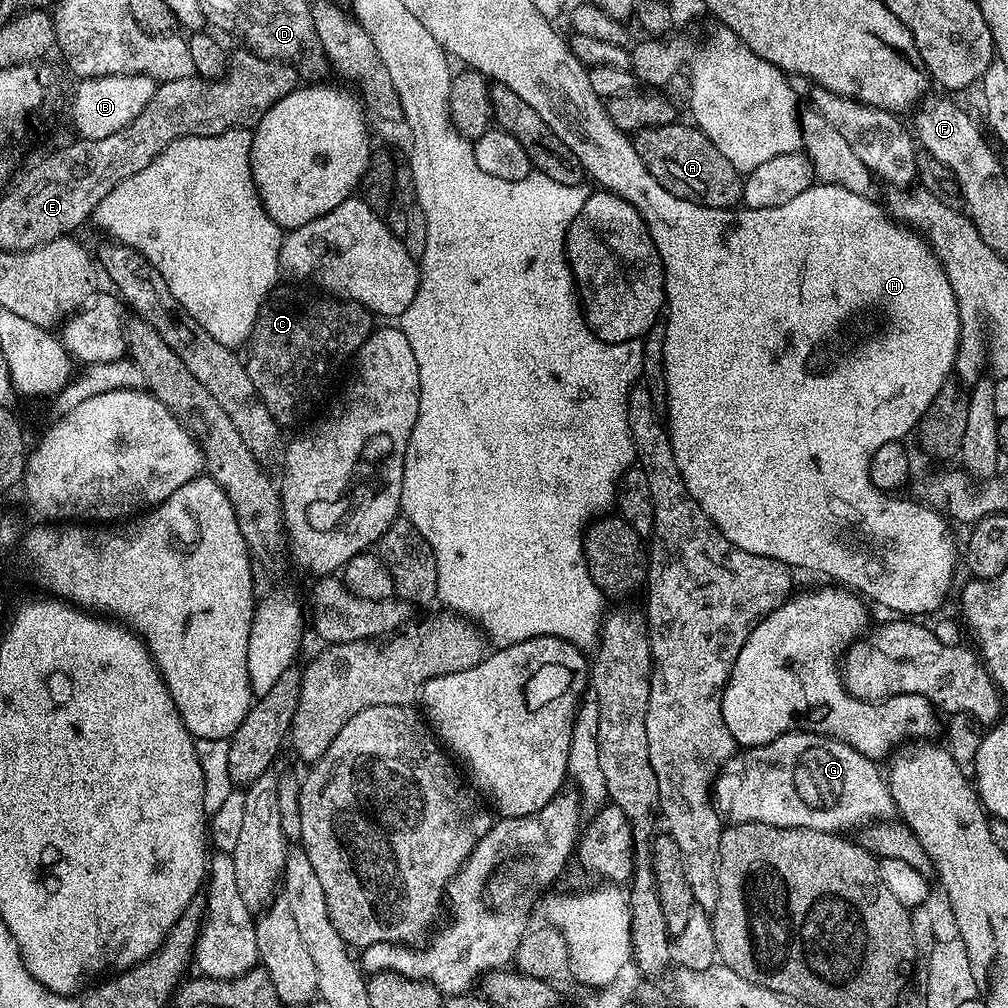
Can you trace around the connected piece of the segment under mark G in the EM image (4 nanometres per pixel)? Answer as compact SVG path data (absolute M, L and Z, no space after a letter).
M807 730L787 732L768 744L749 748L743 754L744 761L739 758L729 760L714 781L714 807L729 825L769 824L844 834L849 831L847 828L859 829L873 822L888 822L897 815L887 779L881 769L880 772L876 769L879 768L877 761L858 754L858 750L831 736Z

